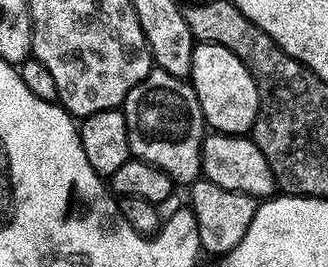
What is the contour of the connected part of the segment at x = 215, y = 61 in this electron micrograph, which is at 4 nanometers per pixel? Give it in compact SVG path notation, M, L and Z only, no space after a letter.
M196 43L193 48L190 84L201 103L205 124L217 135L247 136L260 112L258 85L254 85L250 69L230 49L217 43Z

